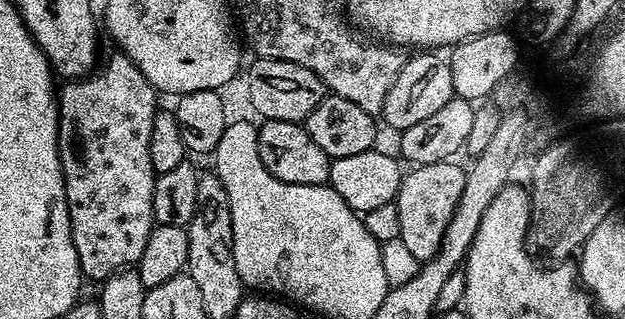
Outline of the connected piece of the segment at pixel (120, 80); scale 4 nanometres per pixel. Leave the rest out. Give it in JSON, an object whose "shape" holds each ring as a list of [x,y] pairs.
{"shape":[[[119,51],[116,57],[111,57],[102,62],[90,77],[71,79],[67,85],[58,90],[57,100],[59,102],[59,158],[63,168],[63,178],[65,179],[65,199],[69,207],[69,223],[71,224],[71,234],[73,235],[73,247],[77,247],[77,259],[81,263],[81,271],[88,282],[96,281],[102,283],[108,277],[112,277],[120,269],[130,269],[138,266],[141,255],[145,255],[145,243],[149,243],[151,230],[155,228],[157,222],[153,215],[153,187],[155,186],[156,172],[153,167],[153,155],[149,155],[149,143],[153,139],[153,123],[157,106],[155,97],[157,90],[141,75],[141,71],[127,58],[127,54]]]}

